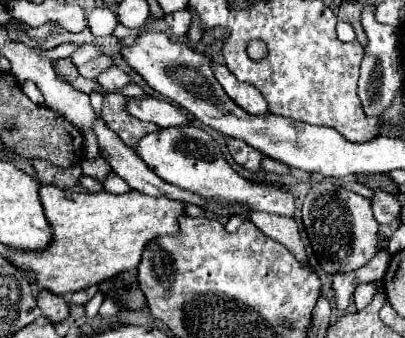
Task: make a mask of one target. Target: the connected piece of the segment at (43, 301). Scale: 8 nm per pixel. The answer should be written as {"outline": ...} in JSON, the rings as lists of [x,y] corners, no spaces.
{"outline":[[[41,290],[37,294],[37,306],[41,308],[43,316],[49,318],[51,322],[61,322],[69,316],[69,304],[55,294],[49,294],[47,290]]]}

